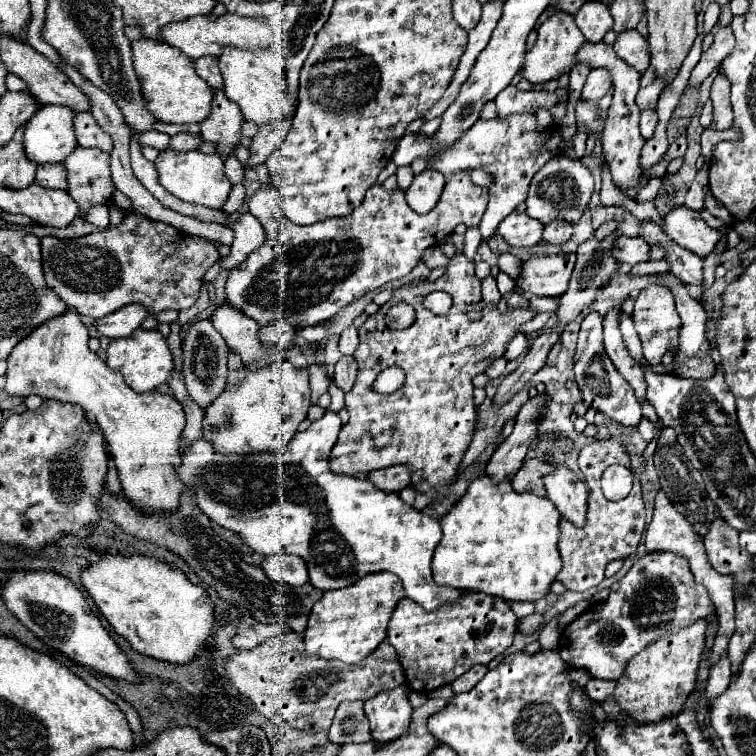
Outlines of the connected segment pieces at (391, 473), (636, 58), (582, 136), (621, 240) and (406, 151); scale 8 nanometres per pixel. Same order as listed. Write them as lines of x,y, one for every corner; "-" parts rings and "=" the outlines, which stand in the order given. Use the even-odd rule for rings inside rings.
390,466
370,472
368,480
382,492
400,492
410,484
410,470
408,466
=
626,30
626,32
618,34
614,50
620,58
624,58
630,66
634,66
640,74
644,74
648,70
650,46
648,46
648,40
638,34
638,30
=
578,129
573,137
574,151
578,159
585,155
586,142
588,140
588,132
585,129
=
618,236
616,248
612,252
616,260
628,262
628,264
640,264
650,260
650,246
642,238
628,238
628,236
=
406,134
396,146
392,160
396,166
406,166
406,164
412,164
416,156
422,156
424,152
428,152
428,148
430,148
430,140
420,140
416,134

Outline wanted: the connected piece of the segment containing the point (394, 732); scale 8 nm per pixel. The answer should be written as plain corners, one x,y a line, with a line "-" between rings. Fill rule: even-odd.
402,684
392,692
380,692
380,696
374,696
364,704
366,716
370,720
372,742
376,746
388,744
408,730
412,716
408,692
410,690
406,684

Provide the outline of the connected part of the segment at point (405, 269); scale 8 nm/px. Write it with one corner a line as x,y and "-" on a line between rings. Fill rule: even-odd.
458,172
446,182
440,202
428,214
416,214
406,204
404,192
386,192
380,184
374,184
368,190
364,202
352,214
312,226
298,226
284,216
280,194
270,184
268,188
260,188
248,202
250,214
254,214
266,230
266,242
248,254
248,258
238,268
230,270
226,280
226,302
248,318
256,320
258,326
268,326
276,320
288,320
292,326
316,326
324,320
330,320
340,308
364,296
366,292
406,276
420,262
424,250
430,246
440,246
440,242
448,238
458,224
466,224
468,228
478,226
486,206
488,188
478,188
472,184
470,172

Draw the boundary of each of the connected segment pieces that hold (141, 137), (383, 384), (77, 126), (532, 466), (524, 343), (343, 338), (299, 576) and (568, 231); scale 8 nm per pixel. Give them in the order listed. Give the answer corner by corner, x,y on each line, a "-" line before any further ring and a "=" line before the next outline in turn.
150,130
150,132
142,132
138,134
138,142
142,146
154,146
158,150
164,150
168,148
168,142
170,142
170,136
168,134
162,134
162,132
156,132
156,130
=
388,368
378,375
375,380
374,390
380,394
391,394
404,384
404,372
400,368
=
80,112
74,116
74,134
80,146
100,148
104,152
112,152
112,138
96,124
90,112
=
538,458
526,460
520,468
520,472
512,478
512,488
516,492
532,492
536,496
546,496
546,488
544,488
542,478
546,474
550,474
552,470
554,470
554,466
548,466
546,462
538,460
=
516,334
516,336
508,342
506,352
504,352
504,358
506,358
506,360
516,360
526,348
528,348
528,338
522,336
522,334
=
350,326
340,334
340,352
344,356
352,356
356,346
358,346
358,330
354,326
=
274,554
264,560
262,568
272,580
282,582
282,584
302,586
308,582
308,568
306,568
304,560
300,560
300,556
=
552,222
552,224
544,226
542,242
546,242
546,244
564,244
564,242
570,240
570,236
572,236
572,224

